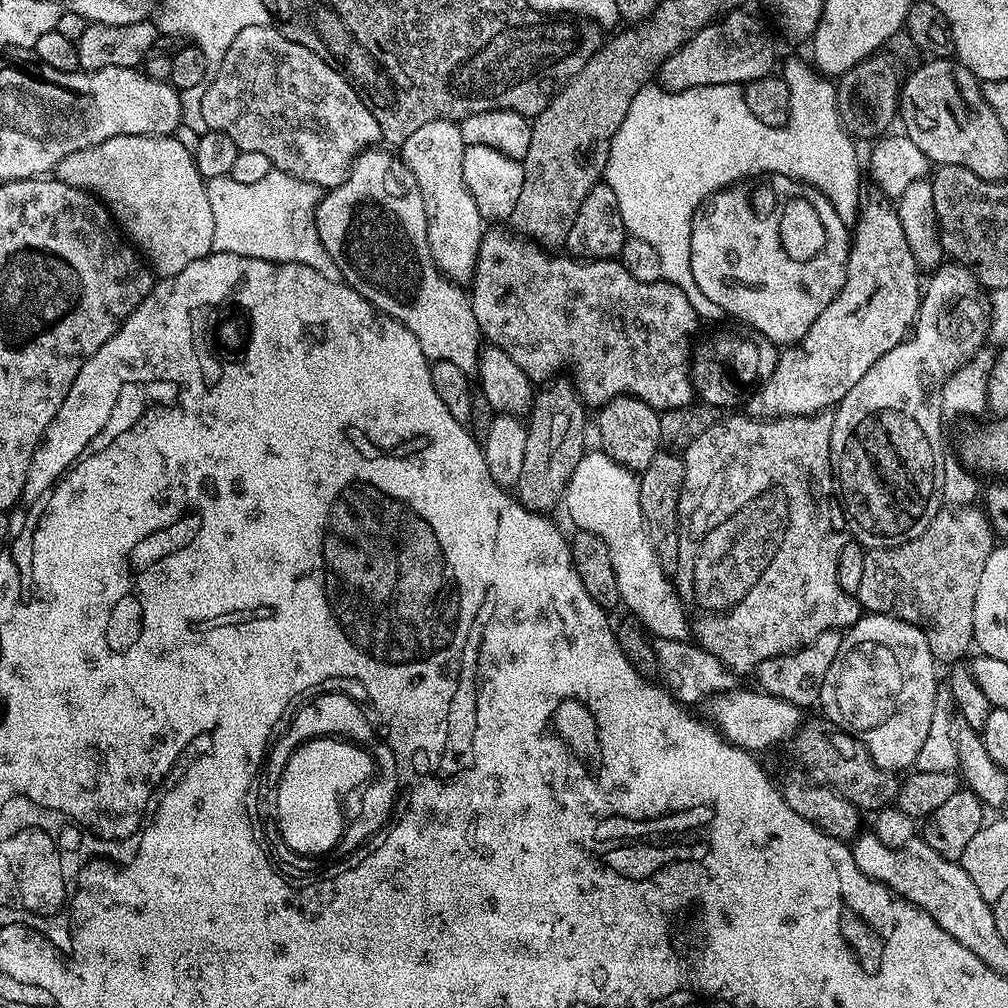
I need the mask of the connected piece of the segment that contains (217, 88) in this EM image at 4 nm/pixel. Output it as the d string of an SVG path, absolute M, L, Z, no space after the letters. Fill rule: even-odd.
M268 24L250 26L246 30L242 30L242 34L238 34L238 38L234 38L234 42L230 42L230 50L226 50L226 58L218 61L220 69L217 72L215 69L214 75L207 81L204 89L202 118L206 118L206 126L209 130L230 134L230 138L234 138L234 142L240 147L240 151L266 154L266 158L270 158L275 171L285 172L294 178L305 180L308 184L316 184L322 190L334 189L348 177L349 170L352 169L352 165L356 163L356 157L361 152L369 151L373 146L379 145L376 143L382 139L380 127L372 111L364 105L364 100L352 89L352 83L344 77L343 72L333 68L327 60L323 60L318 54L314 54L309 48L293 40L281 29L280 33L278 29L272 27Z

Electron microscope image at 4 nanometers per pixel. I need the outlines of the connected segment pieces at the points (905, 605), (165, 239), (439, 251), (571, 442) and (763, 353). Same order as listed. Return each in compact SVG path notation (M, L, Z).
M979 507L947 510L937 512L918 538L889 548L867 549L858 603L865 613L893 616L922 630L934 659L951 666L963 661L968 647L973 647L974 594L978 594L978 578L992 553L994 537Z
M175 135L106 138L106 142L98 142L98 146L68 154L54 169L55 179L91 192L103 201L123 235L139 249L151 271L160 278L176 276L186 270L190 262L198 262L213 251L214 210L210 210L208 185L196 168L193 149L176 139Z
M451 120L426 122L413 128L403 140L402 164L415 187L420 189L424 212L428 216L428 245L432 251L432 261L449 280L461 286L467 285L476 269L480 240L485 231L480 226L482 217L478 206L462 178L466 145L460 125Z
M571 379L555 380L548 382L553 384L545 383L543 385L545 388L541 392L539 389L532 401L530 415L526 420L528 430L526 454L522 461L520 480L515 487L518 499L525 508L545 514L551 513L551 508L563 501L564 491L570 482L570 474L574 472L574 466L578 466L586 451L584 446L586 405Z
M740 330L744 332L724 332L712 340L712 345L705 352L697 351L694 356L694 367L690 375L694 381L695 391L699 399L706 404L713 404L720 410L726 409L727 404L732 404L736 399L747 398L760 389L760 385L774 374L780 361L781 349L772 340L767 340L761 332Z

